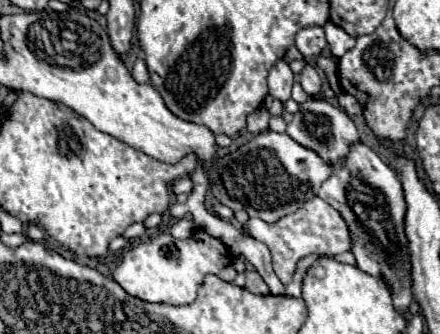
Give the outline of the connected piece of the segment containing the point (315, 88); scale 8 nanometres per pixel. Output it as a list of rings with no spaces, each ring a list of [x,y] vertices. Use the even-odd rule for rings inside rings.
[[[311,66],[303,68],[299,82],[307,94],[319,94],[319,90],[321,90],[321,78],[315,72],[315,68],[311,68]]]

